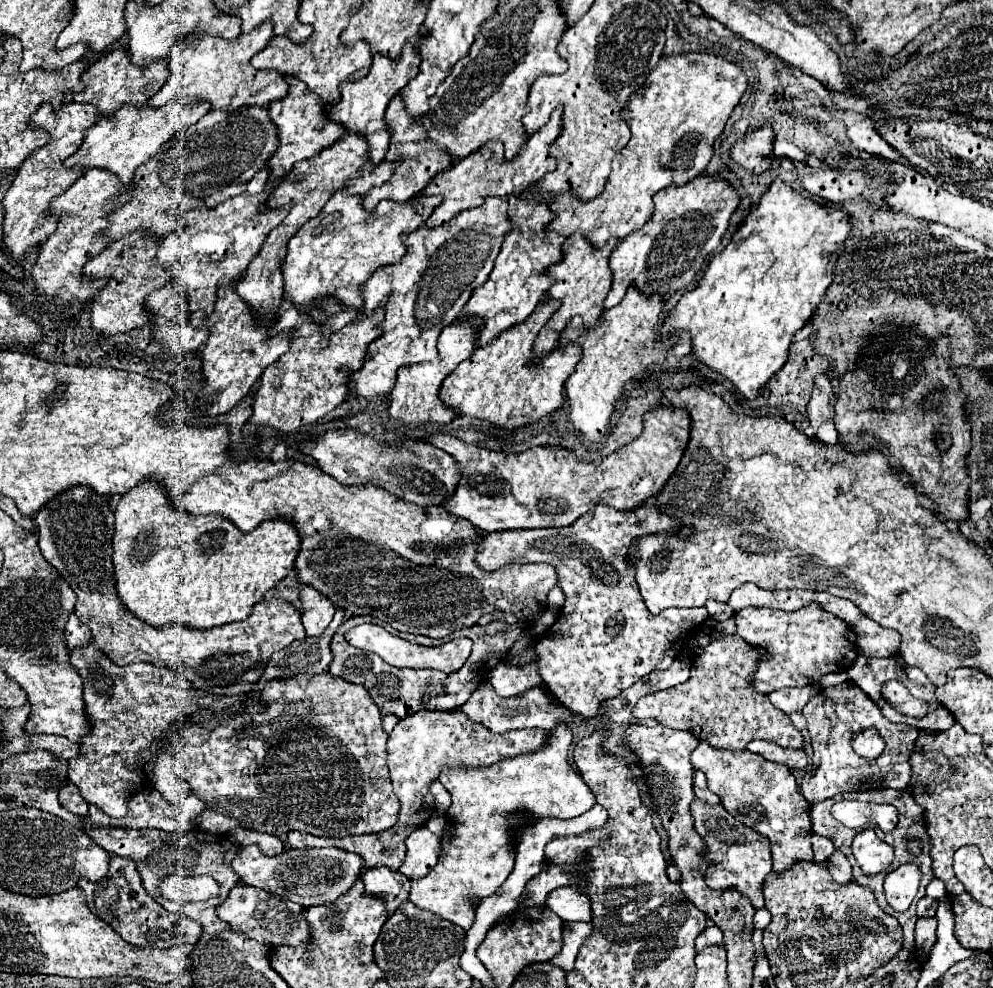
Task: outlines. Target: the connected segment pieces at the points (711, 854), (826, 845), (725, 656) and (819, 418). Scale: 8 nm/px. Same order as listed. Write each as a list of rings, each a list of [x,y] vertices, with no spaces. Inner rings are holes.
[[[694,799],[690,803],[690,813],[694,819],[694,829],[698,829],[698,835],[704,839],[704,849],[710,861],[710,869],[706,869],[704,873],[706,885],[716,891],[736,889],[738,893],[750,899],[754,909],[762,909],[764,907],[762,883],[764,877],[772,871],[770,841],[752,831],[750,827],[744,827],[722,805],[708,805],[700,799]]]
[[[812,835],[812,849],[814,849],[814,859],[818,863],[824,863],[834,853],[834,843],[828,837]]]
[[[732,635],[714,641],[694,661],[692,675],[686,683],[642,697],[634,707],[634,717],[650,717],[666,727],[690,731],[696,739],[728,751],[746,749],[746,745],[754,739],[774,741],[790,749],[802,749],[804,737],[790,723],[790,719],[786,719],[786,715],[782,715],[782,711],[778,711],[766,695],[750,687],[754,667],[758,667],[758,651],[754,651],[754,647],[750,647],[742,637]]]
[[[824,371],[814,379],[812,399],[808,401],[808,409],[806,409],[806,415],[814,431],[820,427],[820,423],[834,419],[834,403],[836,403],[836,395],[832,391],[828,371]]]

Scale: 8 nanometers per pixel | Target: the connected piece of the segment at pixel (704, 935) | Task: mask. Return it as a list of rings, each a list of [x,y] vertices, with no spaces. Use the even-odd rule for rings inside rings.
[[[704,929],[696,939],[696,951],[702,951],[710,945],[724,945],[720,929]]]

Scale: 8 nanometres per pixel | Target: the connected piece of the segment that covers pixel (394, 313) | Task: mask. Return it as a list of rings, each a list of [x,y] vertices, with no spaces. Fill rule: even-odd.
[[[490,197],[476,209],[462,211],[450,223],[440,227],[418,227],[406,239],[406,255],[396,265],[386,265],[374,271],[364,283],[364,313],[372,313],[382,299],[388,297],[388,311],[382,323],[384,335],[370,343],[368,359],[360,371],[352,375],[352,395],[378,399],[388,395],[396,383],[396,371],[402,365],[432,361],[438,355],[436,343],[446,325],[462,313],[472,291],[486,283],[494,267],[494,259],[502,247],[506,231],[510,231],[510,217],[506,213],[508,201],[504,197]]]

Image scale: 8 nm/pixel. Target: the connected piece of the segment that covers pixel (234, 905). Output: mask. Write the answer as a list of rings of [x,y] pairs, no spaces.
[[[236,885],[230,895],[216,907],[216,915],[230,925],[232,931],[244,933],[250,939],[266,945],[290,945],[300,947],[310,941],[308,935],[308,923],[302,917],[302,907],[296,903],[290,903],[288,899],[282,899],[278,895],[270,895],[268,891],[262,891],[258,887],[250,885]]]

